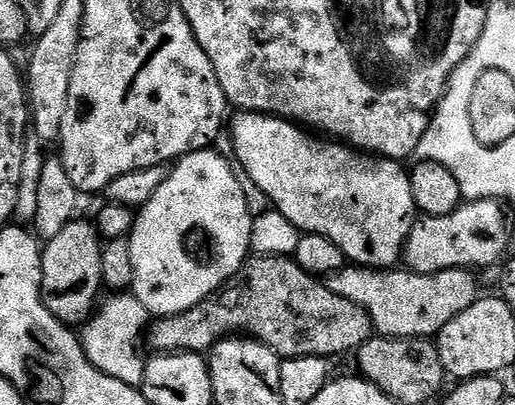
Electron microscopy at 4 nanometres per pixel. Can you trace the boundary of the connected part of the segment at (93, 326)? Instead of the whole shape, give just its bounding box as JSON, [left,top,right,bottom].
[79,292,147,387]

